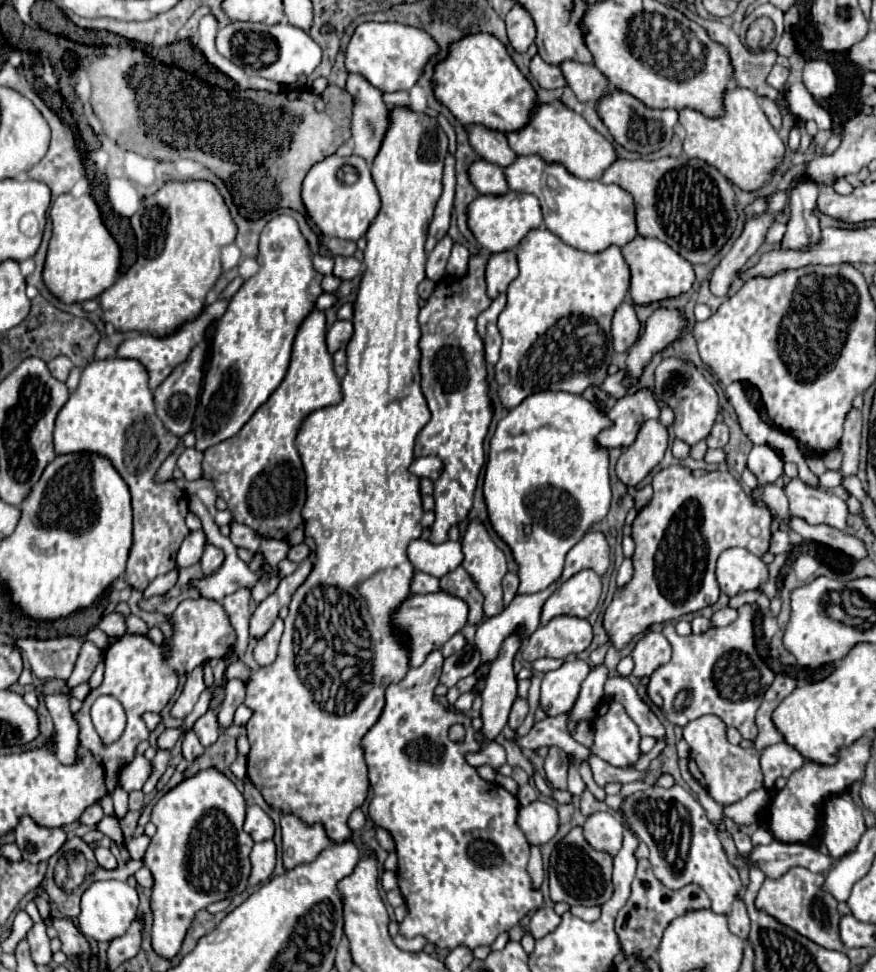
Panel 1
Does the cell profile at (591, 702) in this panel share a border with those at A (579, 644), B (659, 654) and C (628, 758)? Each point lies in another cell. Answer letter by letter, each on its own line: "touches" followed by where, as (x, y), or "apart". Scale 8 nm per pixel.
A: apart
B: apart
C: touches (597, 707)

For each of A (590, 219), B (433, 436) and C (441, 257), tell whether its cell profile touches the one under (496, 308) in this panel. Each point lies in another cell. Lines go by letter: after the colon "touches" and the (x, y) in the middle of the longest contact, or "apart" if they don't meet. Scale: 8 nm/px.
A: apart
B: touches (479, 333)
C: apart

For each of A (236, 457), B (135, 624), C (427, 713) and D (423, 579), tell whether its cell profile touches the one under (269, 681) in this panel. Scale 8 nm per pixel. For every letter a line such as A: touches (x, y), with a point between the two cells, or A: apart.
A: touches (299, 453)
B: apart
C: touches (375, 722)
D: touches (412, 582)

